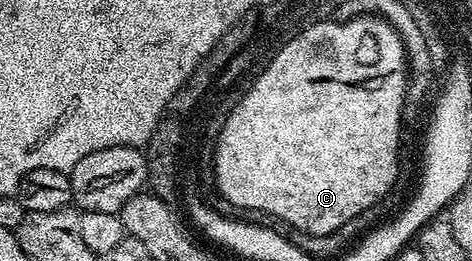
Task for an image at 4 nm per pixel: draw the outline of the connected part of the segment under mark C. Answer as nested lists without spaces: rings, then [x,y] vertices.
[[[358,16],[355,19],[338,21],[327,19],[322,24],[309,26],[299,37],[293,38],[289,43],[284,45],[271,61],[250,81],[249,87],[244,91],[235,104],[235,108],[228,113],[227,118],[223,121],[223,128],[219,131],[219,137],[215,141],[214,148],[214,183],[217,185],[217,192],[220,197],[229,202],[233,202],[237,206],[245,206],[253,210],[265,210],[269,214],[277,214],[277,218],[281,218],[285,222],[289,222],[298,228],[301,232],[308,232],[314,236],[324,236],[333,230],[337,230],[337,226],[345,226],[345,222],[349,222],[349,218],[353,218],[357,214],[374,209],[375,203],[390,190],[395,184],[395,179],[399,176],[399,131],[403,128],[403,103],[407,100],[407,80],[409,81],[409,57],[407,50],[403,46],[403,40],[399,37],[399,31],[392,24],[387,23],[382,16]]]

